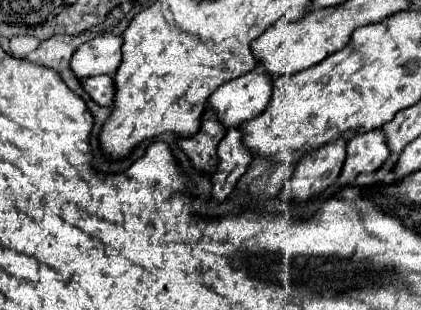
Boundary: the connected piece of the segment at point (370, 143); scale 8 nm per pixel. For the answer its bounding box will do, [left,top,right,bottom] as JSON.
[340,128,390,186]

